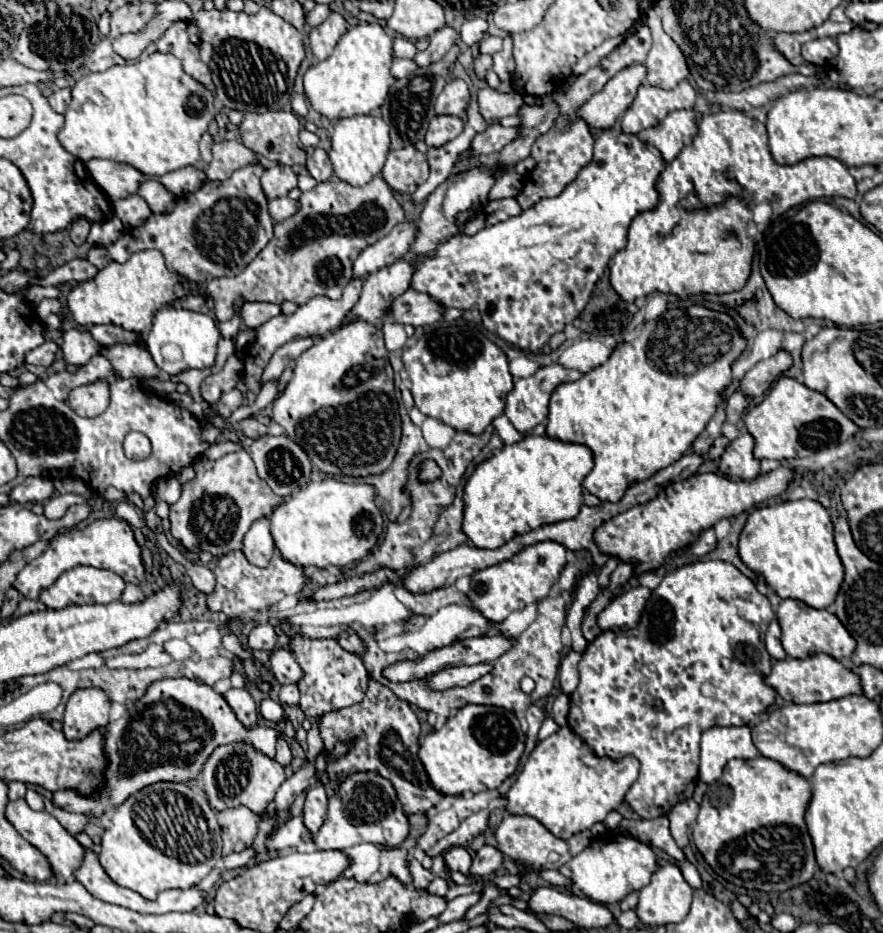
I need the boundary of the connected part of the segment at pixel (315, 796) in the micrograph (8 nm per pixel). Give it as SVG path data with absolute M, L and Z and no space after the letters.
M317 783L311 789L307 789L307 793L305 793L305 805L303 805L305 827L311 833L315 833L321 827L325 813L327 813L327 795L325 795L323 785Z

